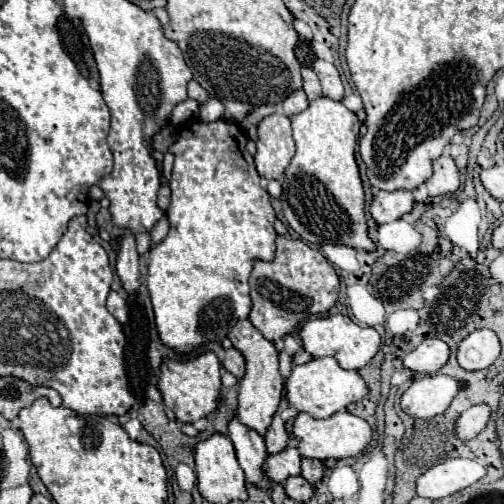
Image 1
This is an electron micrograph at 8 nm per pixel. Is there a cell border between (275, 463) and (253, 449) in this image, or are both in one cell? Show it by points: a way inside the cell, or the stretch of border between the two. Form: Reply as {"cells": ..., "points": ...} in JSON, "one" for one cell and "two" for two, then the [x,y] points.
{"cells":"two","points":[[269,453],[268,457],[266,458],[265,464],[263,465],[263,471],[272,482],[276,483]]}

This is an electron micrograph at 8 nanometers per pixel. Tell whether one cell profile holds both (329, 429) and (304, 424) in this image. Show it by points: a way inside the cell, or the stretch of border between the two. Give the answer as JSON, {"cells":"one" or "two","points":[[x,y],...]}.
{"cells":"one","points":[[317,425]]}

